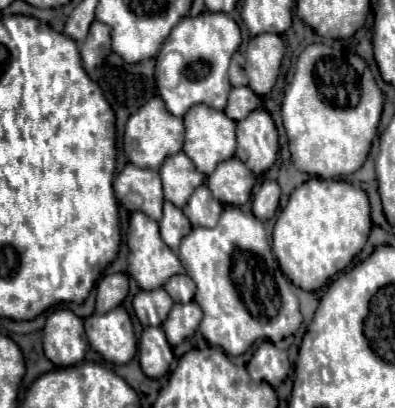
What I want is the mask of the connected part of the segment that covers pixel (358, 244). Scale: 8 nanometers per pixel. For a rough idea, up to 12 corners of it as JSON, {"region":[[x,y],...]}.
{"region":[[310,178],[280,212],[272,252],[316,292],[364,248],[362,188]]}

